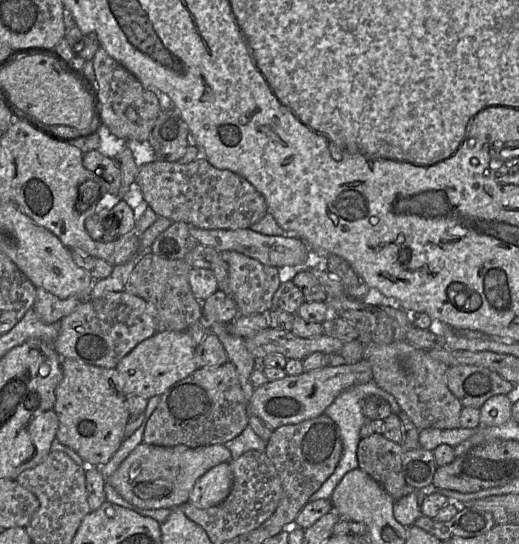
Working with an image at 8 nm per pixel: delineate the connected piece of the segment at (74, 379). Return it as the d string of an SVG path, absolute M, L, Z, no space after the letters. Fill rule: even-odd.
M62 358L62 380L55 391L55 412L59 425L56 438L77 452L88 466L106 464L125 439L124 431L130 413L121 389L116 368L104 368Z

